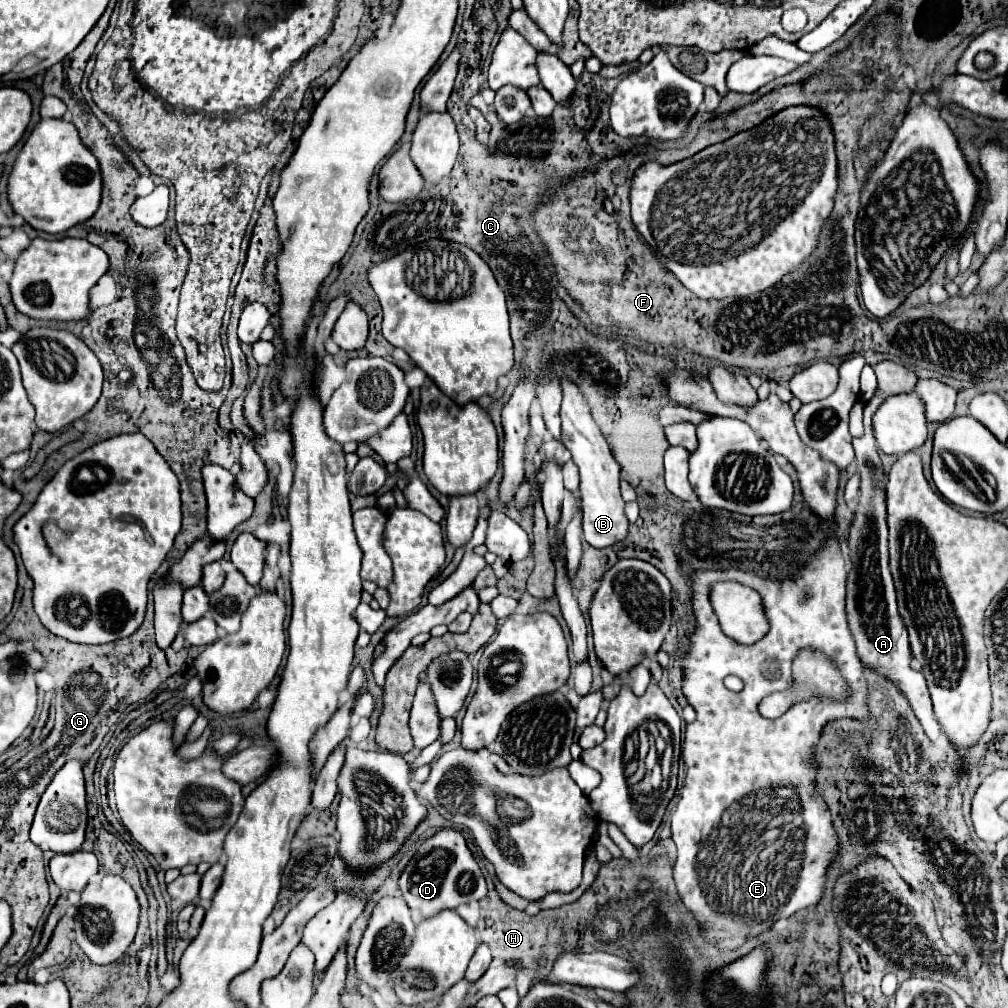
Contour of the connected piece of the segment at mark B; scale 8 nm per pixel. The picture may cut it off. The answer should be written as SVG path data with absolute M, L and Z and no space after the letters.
M567 377L563 385L563 403L561 403L561 421L563 421L563 445L571 451L573 463L581 473L581 503L583 503L583 537L589 545L603 549L623 541L629 535L629 519L623 513L625 501L619 495L619 465L613 459L605 437L601 435L597 423L593 421L589 407L573 381Z

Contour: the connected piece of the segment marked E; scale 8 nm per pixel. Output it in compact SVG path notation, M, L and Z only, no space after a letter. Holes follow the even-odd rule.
M831 539L809 563L807 571L801 571L797 579L777 583L761 579L753 573L743 571L699 571L693 583L693 609L697 617L697 629L691 637L691 647L681 661L683 671L683 695L689 705L697 711L697 719L685 727L685 739L681 745L683 763L687 767L685 787L681 799L671 817L673 841L677 845L675 861L675 883L677 891L705 925L707 939L713 939L723 949L739 947L747 935L767 931L777 919L793 915L797 909L817 905L825 887L825 869L837 851L837 835L831 827L827 805L815 795L815 771L805 765L811 759L813 747L819 741L821 727L827 721L841 717L867 719L867 683L863 677L861 661L855 653L855 641L849 633L845 617L845 589L847 569L839 545ZM717 581L741 581L757 593L761 593L765 613L769 615L769 633L763 641L753 645L737 645L721 633L721 625L713 607L709 605L709 585ZM801 649L821 649L849 681L849 701L801 701L793 705L779 719L765 719L759 715L759 701L775 691L789 689L793 685L791 665L793 657ZM727 675L737 675L745 687L739 693L729 691L723 685Z

